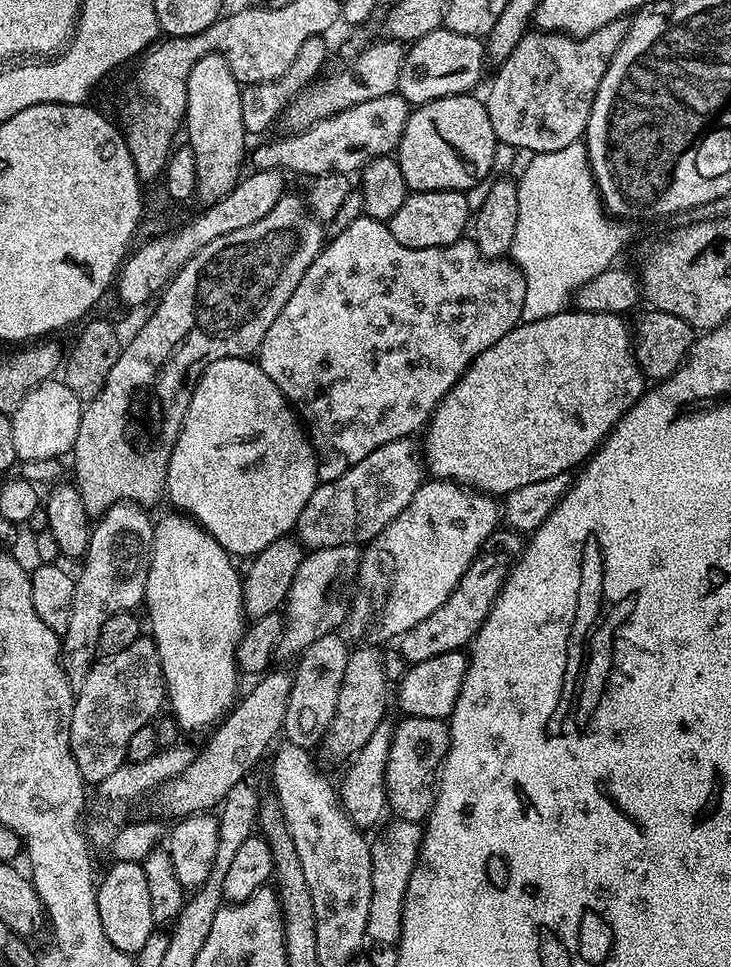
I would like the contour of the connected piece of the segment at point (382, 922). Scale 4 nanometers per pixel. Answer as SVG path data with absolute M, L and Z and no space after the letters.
M405 820L391 821L391 825L371 845L371 900L367 919L367 937L382 943L395 945L400 938L401 910L404 908L406 886L420 855L424 837L421 823Z

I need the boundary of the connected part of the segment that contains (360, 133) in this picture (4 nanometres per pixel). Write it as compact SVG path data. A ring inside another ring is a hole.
M398 94L358 102L358 106L350 106L350 110L342 110L314 122L314 126L305 132L284 134L288 136L272 140L269 144L260 144L253 152L251 149L251 167L255 170L279 168L285 173L297 172L307 178L325 176L331 172L359 173L374 158L395 153L402 130L406 130L409 111L409 104Z

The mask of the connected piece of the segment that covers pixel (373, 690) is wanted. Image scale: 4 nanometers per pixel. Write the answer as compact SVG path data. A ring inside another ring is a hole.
M356 646L348 653L346 674L342 678L342 690L338 690L338 706L330 722L328 732L324 735L322 748L332 756L355 756L370 739L370 734L386 719L388 700L390 704L390 681L384 673L384 657L376 646Z

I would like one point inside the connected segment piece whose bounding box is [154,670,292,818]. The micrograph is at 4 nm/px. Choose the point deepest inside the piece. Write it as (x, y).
(242, 738)

